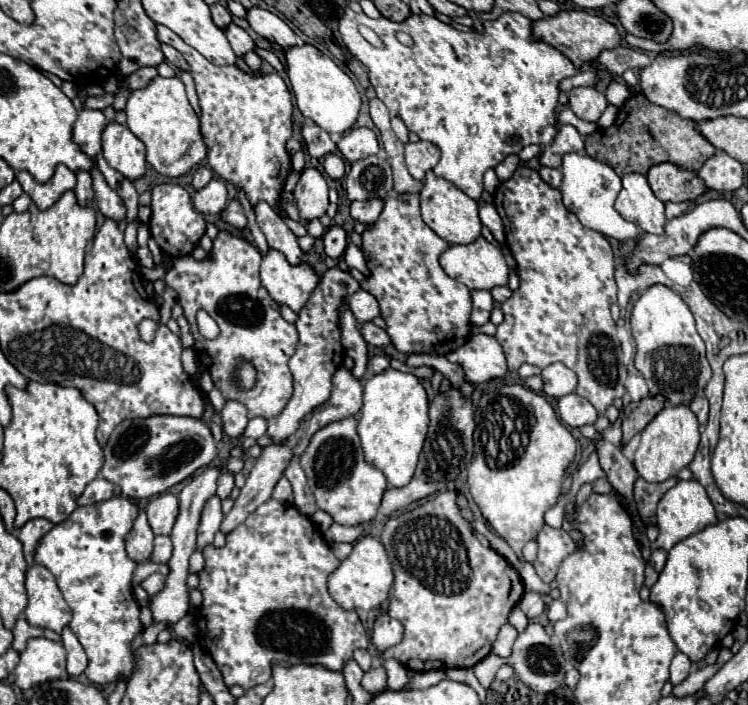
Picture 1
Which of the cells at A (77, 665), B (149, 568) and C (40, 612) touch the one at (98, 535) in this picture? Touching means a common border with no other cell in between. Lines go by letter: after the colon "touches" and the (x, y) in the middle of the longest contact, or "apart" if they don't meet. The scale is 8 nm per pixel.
A: touches (82, 646)
B: touches (133, 574)
C: touches (59, 589)

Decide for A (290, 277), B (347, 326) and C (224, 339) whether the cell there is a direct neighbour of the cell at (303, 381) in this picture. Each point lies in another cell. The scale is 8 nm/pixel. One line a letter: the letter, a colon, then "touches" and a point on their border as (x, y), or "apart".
A: touches (309, 296)
B: touches (339, 326)
C: touches (290, 372)

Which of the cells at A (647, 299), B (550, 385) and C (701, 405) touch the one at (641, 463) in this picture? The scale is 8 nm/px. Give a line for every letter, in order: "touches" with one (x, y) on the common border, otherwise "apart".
A: touches (676, 405)
B: apart
C: touches (695, 417)

